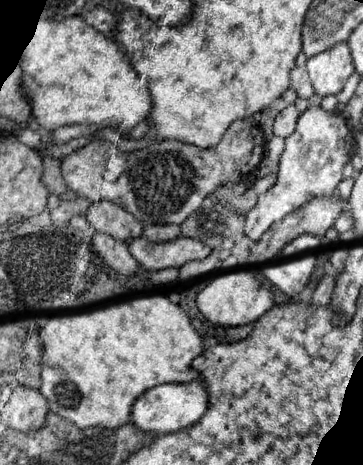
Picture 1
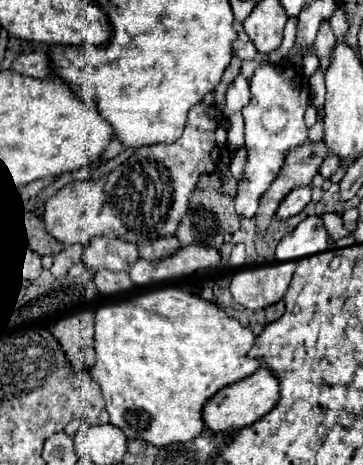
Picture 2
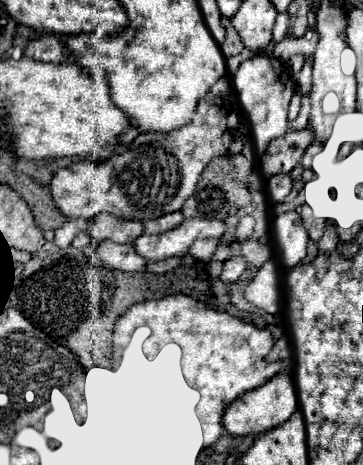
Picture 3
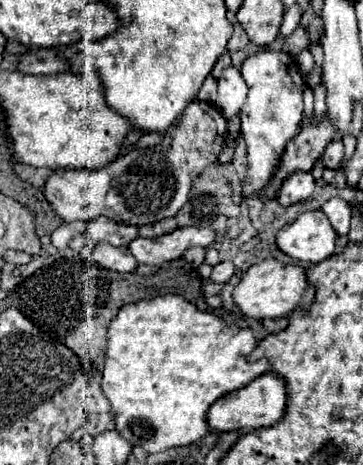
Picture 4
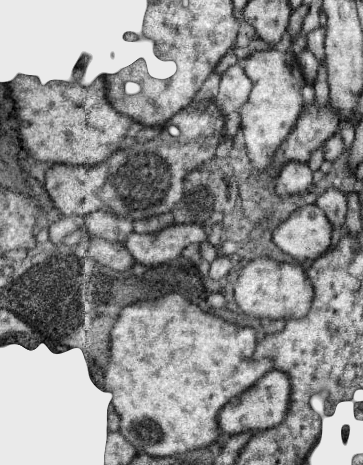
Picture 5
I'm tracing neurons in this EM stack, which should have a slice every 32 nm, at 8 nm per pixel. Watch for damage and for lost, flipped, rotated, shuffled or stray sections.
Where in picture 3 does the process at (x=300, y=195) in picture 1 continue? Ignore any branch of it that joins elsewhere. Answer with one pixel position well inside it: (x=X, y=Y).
(x=259, y=114)

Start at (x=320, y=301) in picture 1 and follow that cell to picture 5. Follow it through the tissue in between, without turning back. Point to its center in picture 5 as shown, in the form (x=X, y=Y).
(x=354, y=225)

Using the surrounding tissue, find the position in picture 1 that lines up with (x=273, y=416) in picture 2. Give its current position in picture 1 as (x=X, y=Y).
(x=196, y=431)

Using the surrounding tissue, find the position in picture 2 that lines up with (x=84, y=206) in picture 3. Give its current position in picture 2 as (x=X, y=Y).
(x=79, y=229)

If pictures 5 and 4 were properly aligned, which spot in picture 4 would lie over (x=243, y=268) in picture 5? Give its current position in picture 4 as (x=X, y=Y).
(x=247, y=270)

